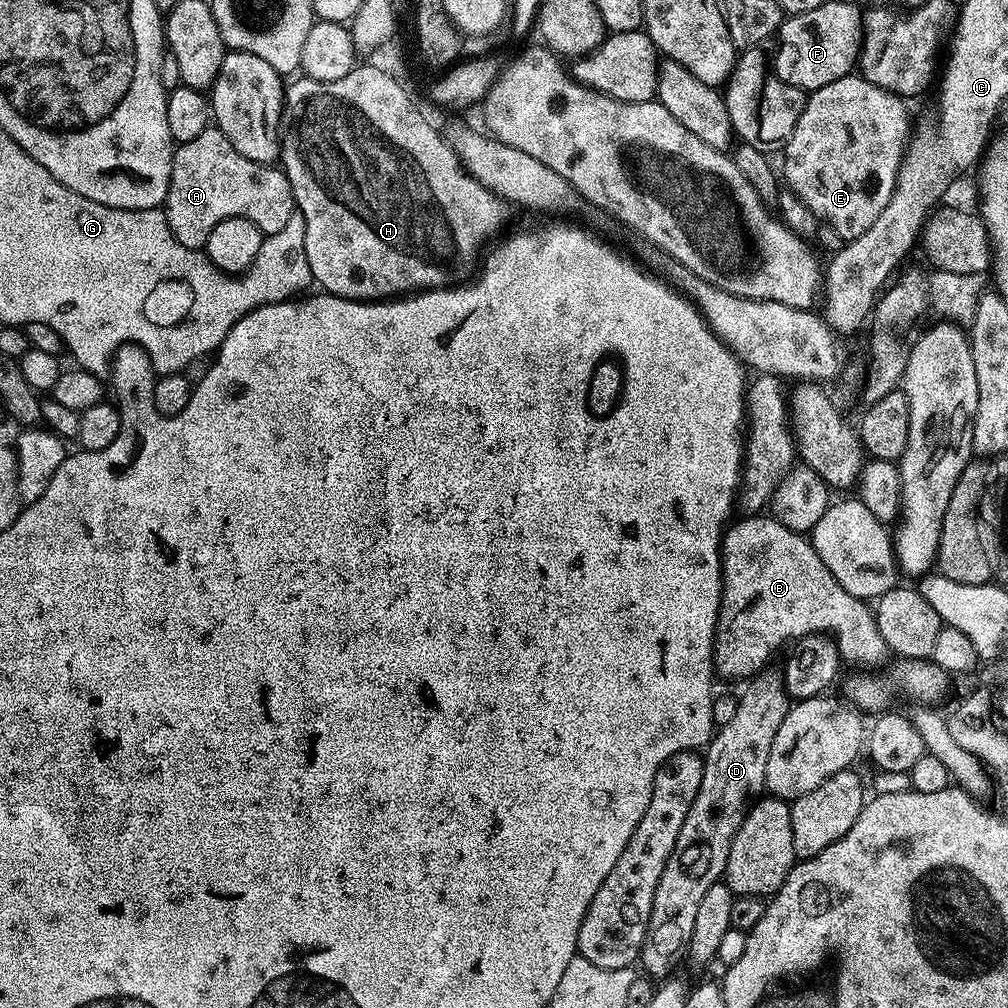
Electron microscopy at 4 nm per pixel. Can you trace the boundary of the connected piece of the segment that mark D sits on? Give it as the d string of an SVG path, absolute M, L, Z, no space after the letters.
M779 671L757 672L743 688L744 693L739 693L738 696L734 718L719 725L706 745L703 753L702 786L698 786L698 794L690 806L690 814L686 814L686 822L682 822L682 830L678 830L678 842L662 870L662 878L658 878L658 890L654 890L654 906L650 910L650 922L644 935L644 945L640 947L638 964L639 967L644 967L641 968L643 975L656 982L668 980L675 973L672 971L680 963L685 963L690 934L694 934L698 905L710 886L721 883L726 870L726 858L730 858L730 842L734 842L734 834L738 834L738 826L742 826L744 815L765 791L764 779L766 762L770 759L770 746L774 746L774 734L778 734L790 707L787 686Z

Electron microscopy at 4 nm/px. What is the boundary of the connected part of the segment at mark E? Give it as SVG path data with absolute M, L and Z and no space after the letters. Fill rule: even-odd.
M859 74L843 76L838 82L830 82L830 86L822 86L817 92L811 93L804 101L804 109L798 118L798 126L794 126L794 134L790 134L787 144L782 149L784 156L784 172L782 168L782 180L788 188L805 204L807 211L815 216L817 221L832 224L832 228L841 236L841 241L847 242L866 234L870 226L874 226L874 218L886 210L886 202L890 202L890 194L896 185L896 175L900 169L900 159L904 156L905 145L910 135L910 120L908 124L908 112L904 109L905 101L896 93L890 92L878 85L871 84Z

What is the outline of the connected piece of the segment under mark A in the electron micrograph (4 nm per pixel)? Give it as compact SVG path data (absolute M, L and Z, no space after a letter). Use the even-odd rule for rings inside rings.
M209 126L190 142L179 145L172 154L170 186L163 202L166 222L182 246L203 249L210 230L226 218L246 216L265 236L278 234L297 211L296 199L283 167L255 164L238 154L220 129Z

